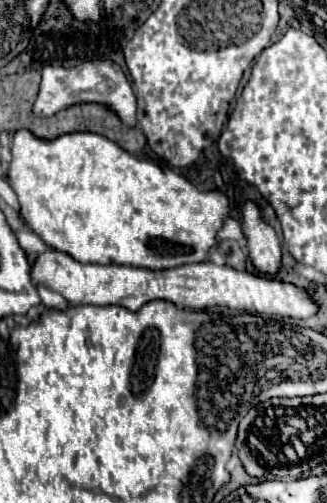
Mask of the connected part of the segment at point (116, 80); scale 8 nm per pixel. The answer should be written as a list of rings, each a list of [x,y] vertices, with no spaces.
[[[84,62],[72,68],[64,66],[46,66],[42,70],[42,84],[40,84],[40,94],[34,104],[34,114],[36,116],[54,116],[62,108],[68,108],[72,104],[80,102],[96,102],[96,104],[106,104],[112,108],[120,120],[126,126],[136,126],[136,96],[132,92],[132,86],[128,78],[124,76],[122,68],[114,62]]]

